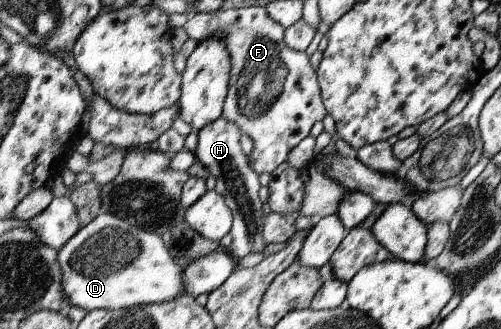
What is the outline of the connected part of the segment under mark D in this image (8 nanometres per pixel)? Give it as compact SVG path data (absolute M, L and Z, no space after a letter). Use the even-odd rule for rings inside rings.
M100 211L96 218L80 228L76 234L58 251L58 262L62 275L63 294L71 306L80 306L84 310L116 310L145 304L175 301L184 295L183 268L174 262L159 234L146 232L132 226L127 220L108 211Z

